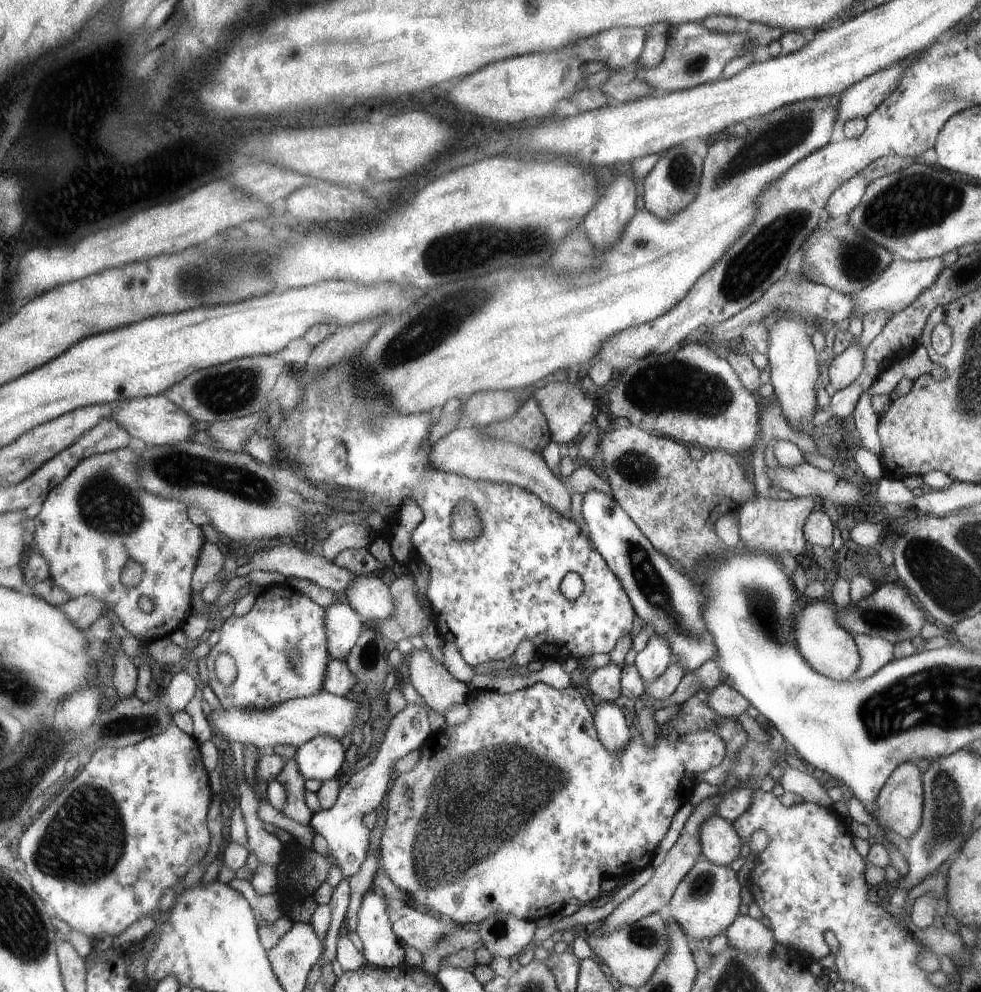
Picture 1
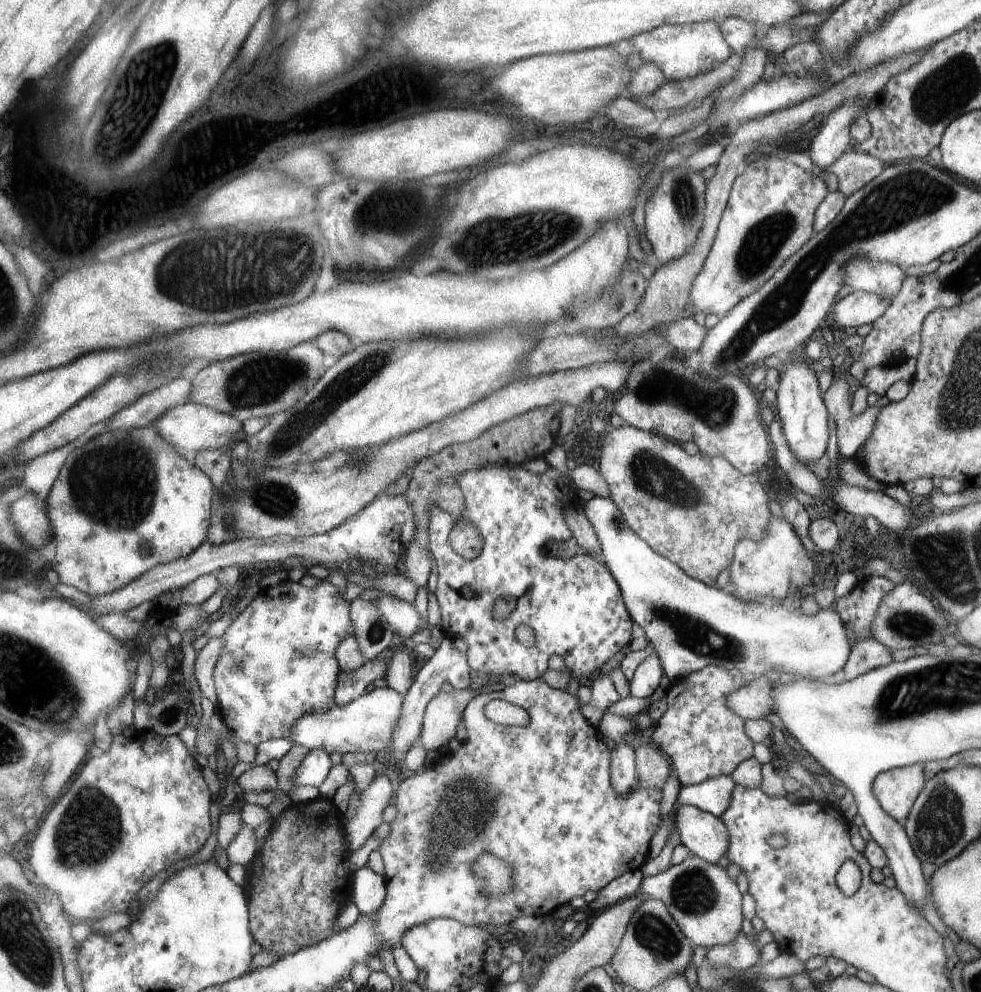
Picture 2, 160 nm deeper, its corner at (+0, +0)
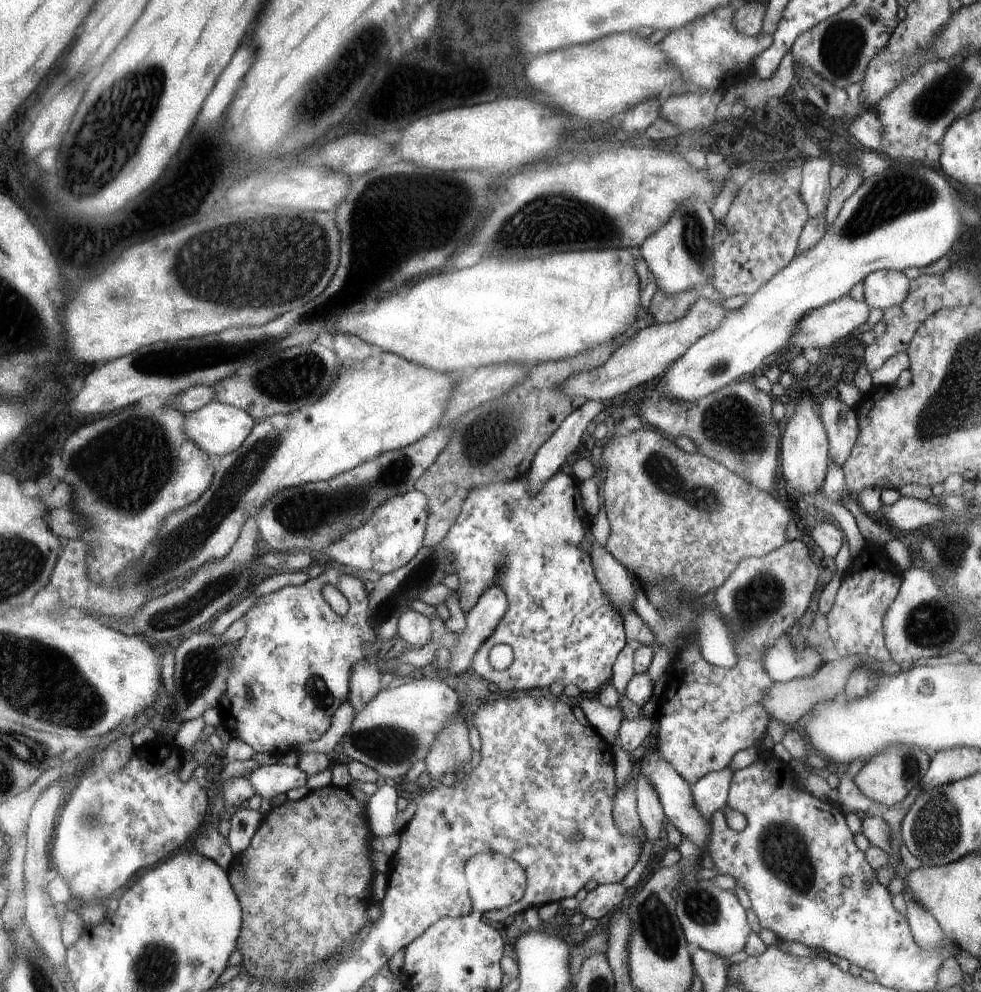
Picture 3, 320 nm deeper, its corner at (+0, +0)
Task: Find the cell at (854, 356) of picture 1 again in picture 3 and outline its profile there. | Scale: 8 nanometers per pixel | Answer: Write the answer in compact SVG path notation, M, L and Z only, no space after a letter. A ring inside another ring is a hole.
M830 395L820 403L818 411L829 437L830 462L841 467L849 458L858 435L856 412L837 397Z

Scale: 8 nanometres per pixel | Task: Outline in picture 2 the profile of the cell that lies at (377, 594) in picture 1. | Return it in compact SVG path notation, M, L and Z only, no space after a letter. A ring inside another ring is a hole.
M386 595L377 599L380 611L393 626L397 636L411 638L422 628L422 619L415 610L414 603L404 601L399 597Z

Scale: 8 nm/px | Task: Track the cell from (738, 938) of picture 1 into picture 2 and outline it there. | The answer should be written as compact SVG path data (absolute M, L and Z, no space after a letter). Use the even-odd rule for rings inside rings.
M742 931L726 945L713 945L706 950L704 958L709 961L710 966L731 967L736 970L743 970L759 962L759 949L754 936L754 944L743 935Z

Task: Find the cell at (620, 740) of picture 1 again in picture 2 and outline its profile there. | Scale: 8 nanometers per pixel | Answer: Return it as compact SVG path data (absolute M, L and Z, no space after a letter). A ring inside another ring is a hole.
M631 743L616 745L610 761L612 787L618 795L627 795L638 784L634 748Z

